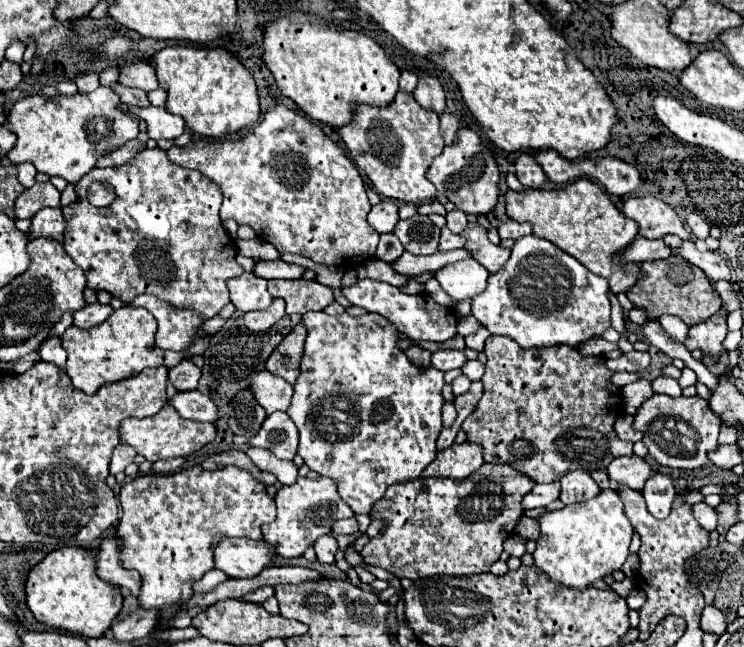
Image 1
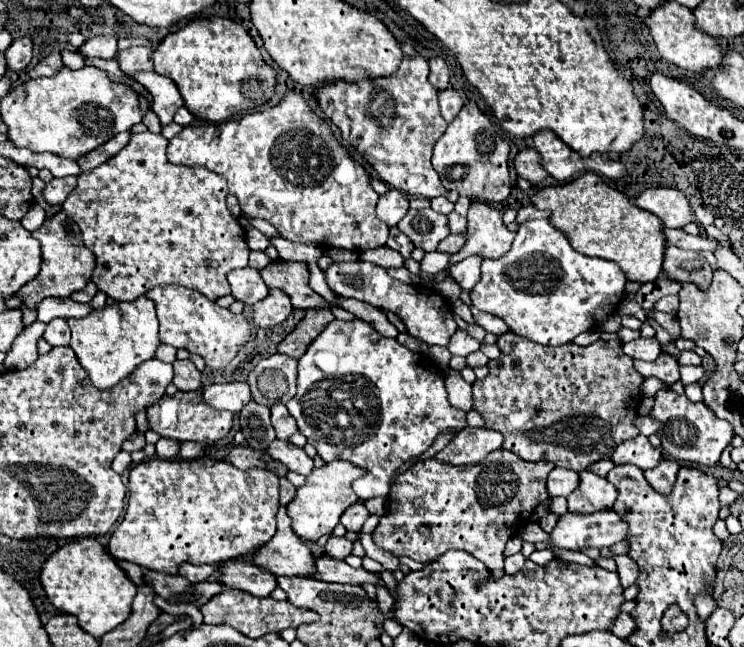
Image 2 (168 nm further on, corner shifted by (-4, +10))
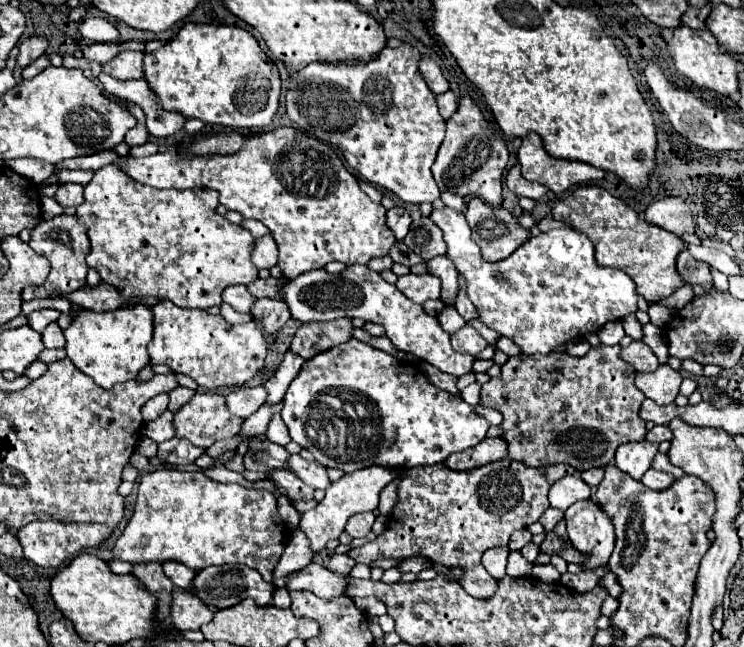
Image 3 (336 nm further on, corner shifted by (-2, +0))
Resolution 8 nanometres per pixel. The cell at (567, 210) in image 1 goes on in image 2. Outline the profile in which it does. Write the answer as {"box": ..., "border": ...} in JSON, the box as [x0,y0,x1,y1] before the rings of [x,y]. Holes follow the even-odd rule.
{"box":[531,173,663,281],"border":[[[585,173],[569,183],[543,187],[531,197],[539,209],[549,209],[549,221],[567,235],[573,249],[583,255],[617,263],[629,281],[655,281],[663,263],[663,225],[649,213],[633,205],[623,193],[609,187],[597,173]]]}

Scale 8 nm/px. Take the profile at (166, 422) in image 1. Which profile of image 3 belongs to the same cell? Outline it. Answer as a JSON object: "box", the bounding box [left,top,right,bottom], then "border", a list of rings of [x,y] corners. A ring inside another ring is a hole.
{"box":[173,393,243,449],"border":[[[195,393],[193,399],[175,413],[173,425],[179,439],[207,449],[215,441],[235,437],[243,427],[243,419],[229,413],[223,395]]]}

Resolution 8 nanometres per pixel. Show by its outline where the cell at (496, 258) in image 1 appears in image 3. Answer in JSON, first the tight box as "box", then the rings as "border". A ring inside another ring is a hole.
{"box":[465,197,529,261],"border":[[[473,197],[467,203],[465,217],[473,231],[473,241],[481,247],[485,261],[499,261],[519,249],[529,237],[529,229],[521,227],[503,207],[491,207],[483,199]]]}

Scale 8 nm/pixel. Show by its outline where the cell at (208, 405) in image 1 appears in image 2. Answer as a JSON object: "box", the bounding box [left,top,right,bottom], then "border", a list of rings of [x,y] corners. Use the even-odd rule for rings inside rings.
{"box":[201,383,251,413],"border":[[[223,383],[223,385],[205,385],[201,389],[203,403],[215,409],[225,409],[231,413],[239,413],[243,405],[251,399],[251,391],[247,383]]]}

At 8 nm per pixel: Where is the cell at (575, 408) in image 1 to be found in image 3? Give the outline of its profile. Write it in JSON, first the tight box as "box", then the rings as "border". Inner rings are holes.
{"box":[481,345,645,471],"border":[[[599,345],[583,357],[573,357],[567,353],[549,355],[521,355],[511,357],[503,367],[501,375],[491,379],[481,389],[481,405],[493,407],[503,413],[505,441],[509,443],[509,457],[517,459],[529,467],[565,463],[577,471],[607,467],[621,443],[645,439],[645,421],[637,415],[645,395],[633,385],[635,371],[619,357],[621,345]]]}

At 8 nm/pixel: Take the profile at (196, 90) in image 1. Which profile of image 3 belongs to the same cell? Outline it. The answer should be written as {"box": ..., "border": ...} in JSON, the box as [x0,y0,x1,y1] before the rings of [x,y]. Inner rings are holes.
{"box":[145,23,281,129],"border":[[[187,23],[161,49],[145,55],[145,79],[163,109],[233,129],[267,127],[277,113],[281,79],[257,39],[233,25]]]}

